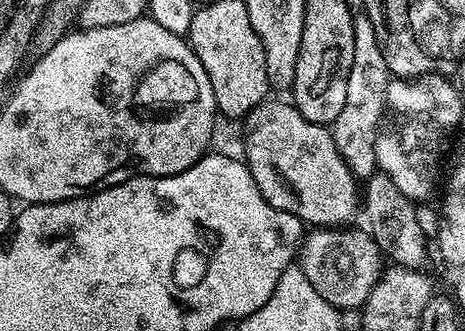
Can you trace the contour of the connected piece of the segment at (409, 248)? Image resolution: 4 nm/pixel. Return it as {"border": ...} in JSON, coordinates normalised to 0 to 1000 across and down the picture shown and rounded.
{"border":[[[806,517],[785,544],[778,577],[778,637],[791,668],[791,704],[813,740],[815,758],[841,798],[858,807],[905,810],[916,782],[918,716],[897,674],[895,619],[862,583],[843,541],[815,517]]]}

